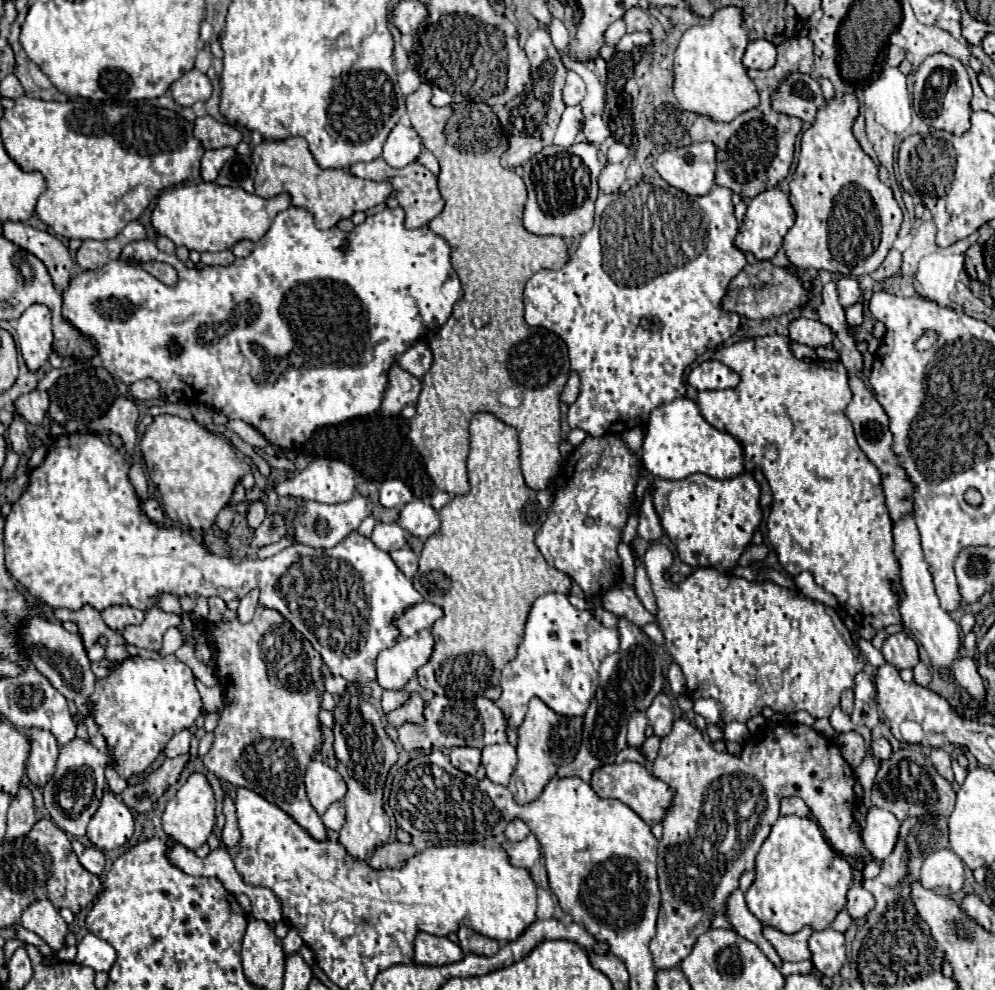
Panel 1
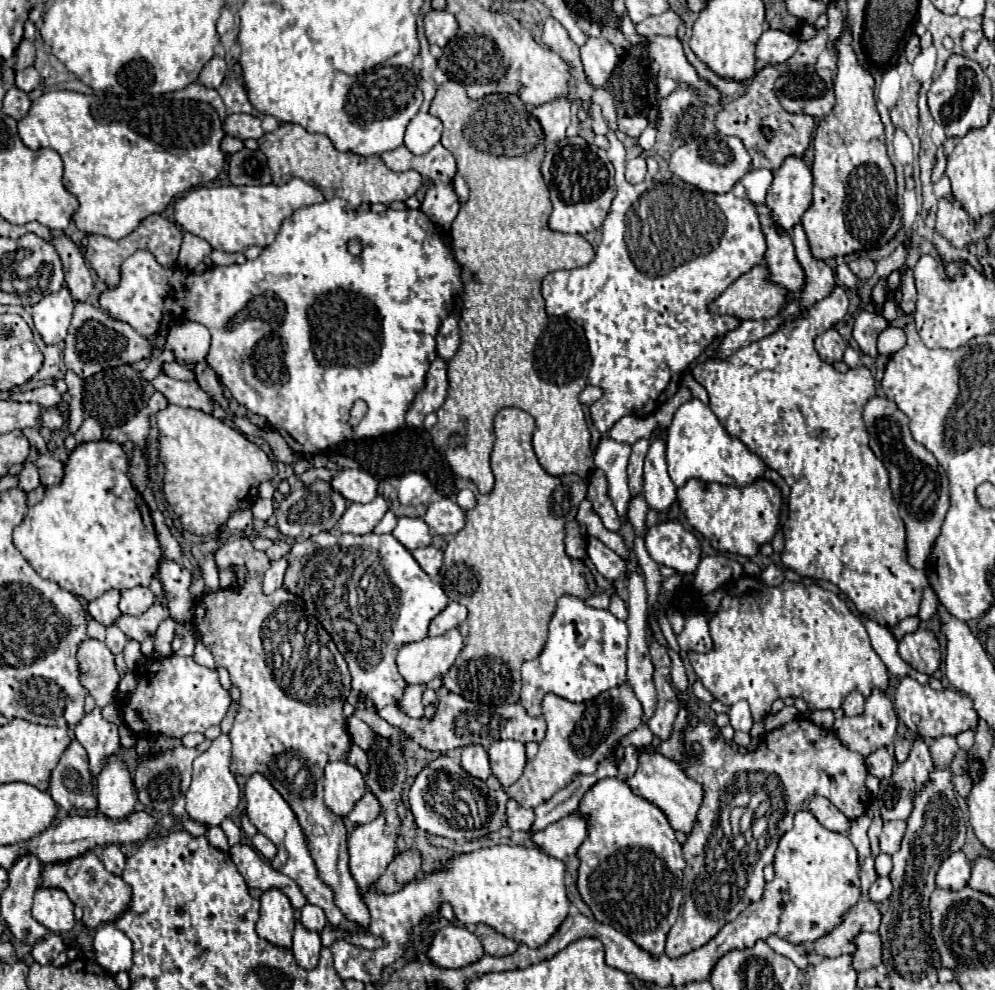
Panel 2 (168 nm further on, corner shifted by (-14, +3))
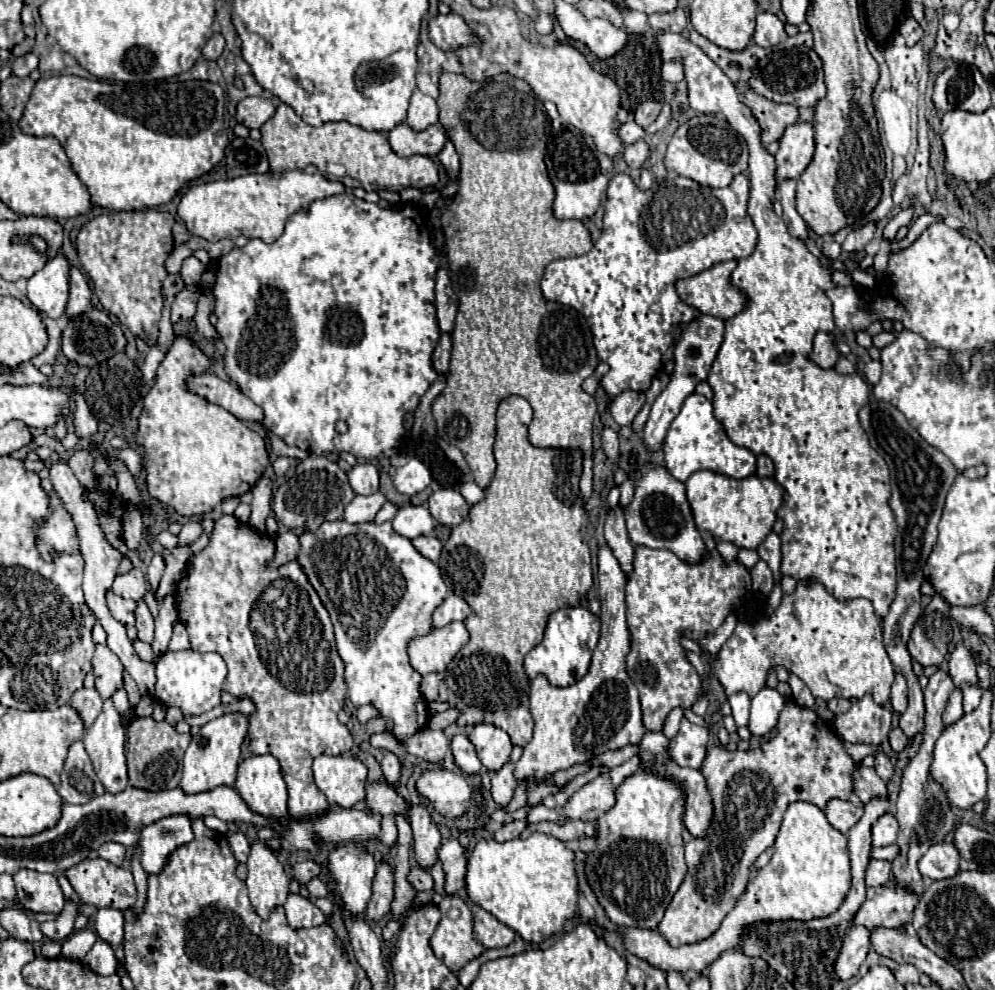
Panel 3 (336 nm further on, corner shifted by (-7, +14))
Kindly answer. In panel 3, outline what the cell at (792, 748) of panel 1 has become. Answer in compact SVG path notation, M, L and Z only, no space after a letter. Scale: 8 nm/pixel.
M787 700L773 736L765 740L763 746L747 752L739 752L739 750L729 752L725 748L711 748L701 766L701 772L707 780L709 792L713 794L715 816L709 828L709 838L703 838L703 840L695 838L685 844L685 860L687 860L689 872L685 876L685 882L675 892L671 904L667 906L663 920L657 924L657 932L673 948L701 942L719 928L727 912L733 910L739 896L745 892L753 862L765 848L773 846L783 814L791 802L811 800L811 804L825 808L829 800L833 798L849 800L853 792L853 778L851 778L853 758L845 752L839 736L827 722L823 722L817 716L815 710L799 706L793 700Z

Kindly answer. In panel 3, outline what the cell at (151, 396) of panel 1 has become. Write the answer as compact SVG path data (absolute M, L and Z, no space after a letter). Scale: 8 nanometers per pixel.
M203 374L203 376L191 376L187 380L187 388L205 400L219 404L239 420L247 422L261 422L263 420L263 410L257 406L251 398L245 398L245 394L239 390L235 382L225 382L213 374Z

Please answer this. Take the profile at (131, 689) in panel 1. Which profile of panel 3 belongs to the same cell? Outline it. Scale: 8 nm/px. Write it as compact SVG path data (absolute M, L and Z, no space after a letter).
M191 648L181 652L165 652L157 658L155 698L167 706L181 708L185 716L209 712L221 704L221 684L225 680L225 674L227 666L217 652L201 654Z

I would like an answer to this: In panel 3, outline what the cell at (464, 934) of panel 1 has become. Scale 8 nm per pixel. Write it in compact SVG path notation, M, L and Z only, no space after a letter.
M477 906L473 918L473 936L485 948L505 948L515 940L515 930Z

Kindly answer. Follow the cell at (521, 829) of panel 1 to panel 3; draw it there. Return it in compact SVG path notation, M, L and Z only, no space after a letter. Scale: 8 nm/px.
M515 746L513 752L511 752L509 762L491 776L491 796L493 796L493 800L499 806L507 806L509 804L509 800L511 800L511 796L513 796L517 784L519 784L515 780L515 776L513 776L513 768L515 768L517 760L521 758L521 752L523 752L523 748Z

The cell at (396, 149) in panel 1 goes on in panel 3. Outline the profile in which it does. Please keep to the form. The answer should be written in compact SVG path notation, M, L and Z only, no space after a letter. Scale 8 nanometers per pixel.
M415 90L409 104L407 124L413 126L413 130L425 130L435 122L437 122L437 102L431 96L423 94L421 90Z

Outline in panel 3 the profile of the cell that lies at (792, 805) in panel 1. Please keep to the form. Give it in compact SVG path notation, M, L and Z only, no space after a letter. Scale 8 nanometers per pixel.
M833 800L827 804L825 814L833 824L833 828L847 834L861 820L863 806L853 806L851 802L845 802L845 800Z

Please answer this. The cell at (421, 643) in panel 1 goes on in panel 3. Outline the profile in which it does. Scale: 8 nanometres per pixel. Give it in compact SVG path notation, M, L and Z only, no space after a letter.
M451 622L445 628L435 628L433 632L413 638L409 642L411 666L419 674L443 672L453 656L469 642L469 632L463 622Z

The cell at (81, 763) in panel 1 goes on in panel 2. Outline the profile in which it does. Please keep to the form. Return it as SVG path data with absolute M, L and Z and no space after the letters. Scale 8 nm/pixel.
M94 709L86 717L82 717L80 725L74 729L76 739L86 749L90 759L90 775L96 787L96 779L100 771L106 767L110 755L122 755L122 747L118 741L116 725L102 719L100 709Z

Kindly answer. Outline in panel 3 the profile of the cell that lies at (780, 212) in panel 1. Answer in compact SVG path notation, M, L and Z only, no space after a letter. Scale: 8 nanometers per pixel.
M795 122L791 124L783 138L779 140L777 158L777 180L781 178L799 178L801 172L813 158L815 150L815 130L813 122Z

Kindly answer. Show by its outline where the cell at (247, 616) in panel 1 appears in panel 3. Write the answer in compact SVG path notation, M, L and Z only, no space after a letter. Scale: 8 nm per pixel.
M285 530L285 532L277 534L275 544L277 544L277 552L275 552L275 558L271 562L273 566L281 566L281 564L291 562L291 560L297 558L297 552L299 552L299 536L293 530Z

